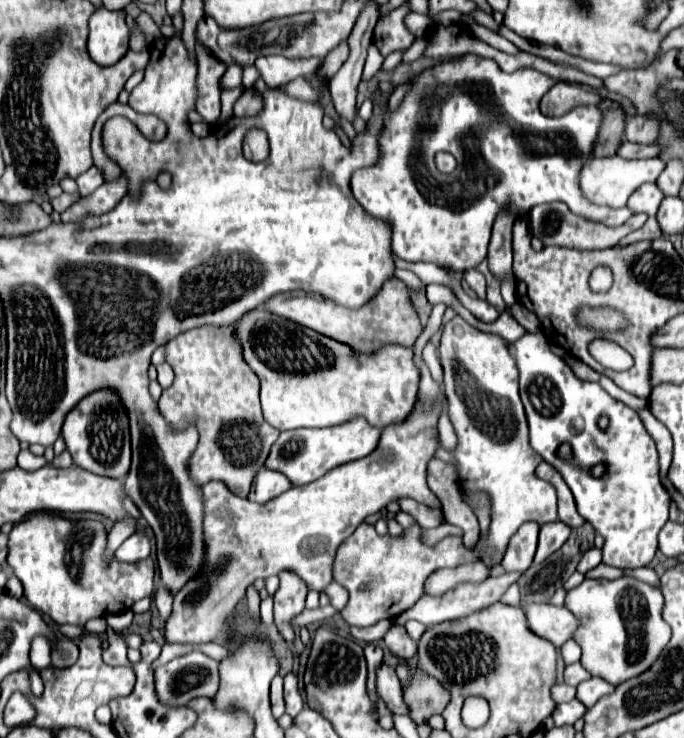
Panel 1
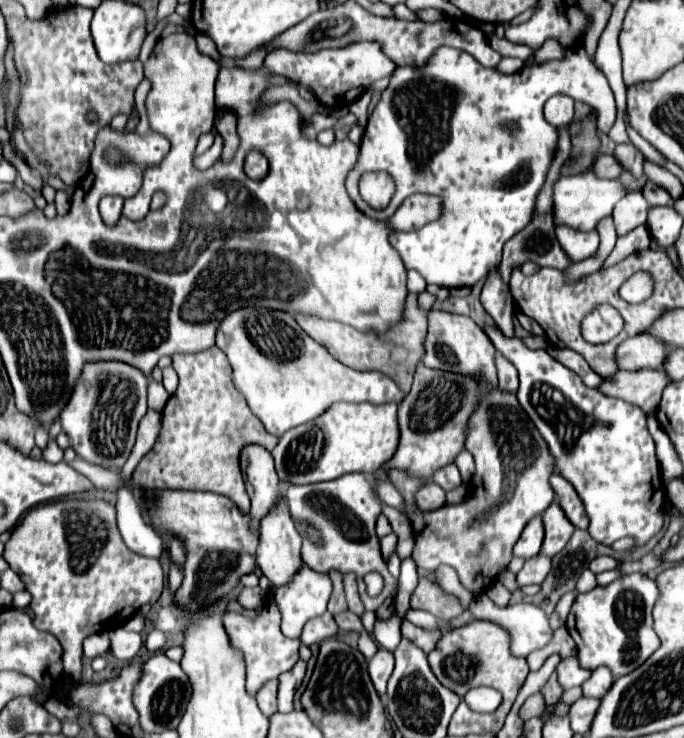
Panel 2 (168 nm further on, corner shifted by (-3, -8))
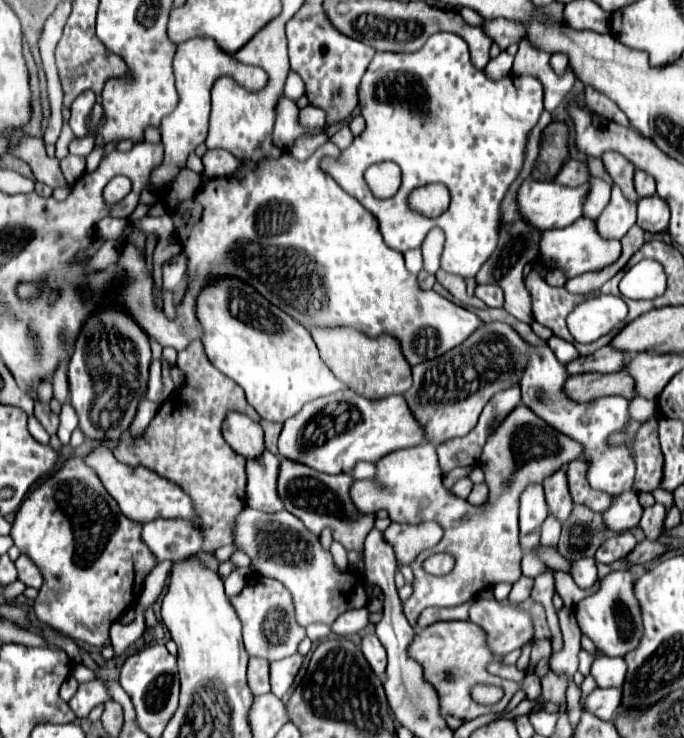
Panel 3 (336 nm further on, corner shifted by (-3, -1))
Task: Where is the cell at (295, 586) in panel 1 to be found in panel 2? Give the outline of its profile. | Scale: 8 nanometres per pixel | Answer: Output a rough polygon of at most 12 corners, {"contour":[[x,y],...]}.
{"contour":[[286,502],[260,528],[262,574],[280,588],[302,568]]}

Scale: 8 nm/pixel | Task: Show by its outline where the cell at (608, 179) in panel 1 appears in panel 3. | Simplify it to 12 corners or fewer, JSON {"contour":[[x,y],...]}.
{"contour":[[526,179],[520,217],[558,229],[582,215],[588,185],[572,189]]}

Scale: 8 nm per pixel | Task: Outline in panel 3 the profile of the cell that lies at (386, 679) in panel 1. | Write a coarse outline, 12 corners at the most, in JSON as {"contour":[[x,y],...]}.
{"contour":[[374,633],[362,637],[360,649],[378,677],[384,677],[386,649]]}

